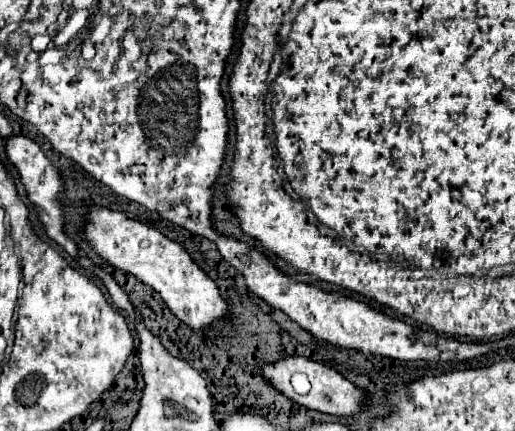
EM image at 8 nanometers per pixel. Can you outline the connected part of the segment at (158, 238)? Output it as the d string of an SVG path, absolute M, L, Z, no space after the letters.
M92 208L88 212L82 236L110 266L120 268L126 274L134 274L140 282L154 288L168 304L172 314L192 330L206 330L214 322L228 318L230 306L220 296L216 282L200 266L196 266L196 262L180 244L168 240L158 230L130 220L122 212Z

